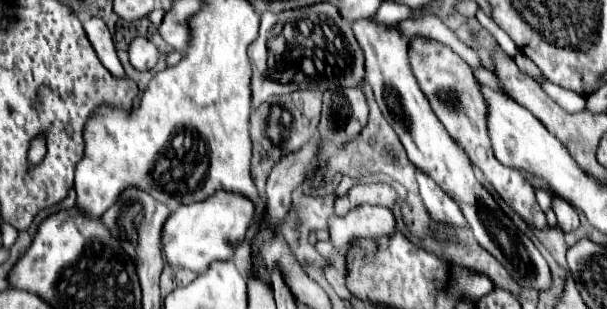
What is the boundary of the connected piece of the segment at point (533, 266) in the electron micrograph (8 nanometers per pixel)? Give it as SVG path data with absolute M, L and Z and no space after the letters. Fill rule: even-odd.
M372 19L356 21L352 25L352 31L366 57L366 81L372 85L376 103L380 105L388 123L394 127L402 145L406 147L410 161L420 171L430 175L440 187L444 187L444 191L458 203L476 241L502 263L502 267L510 273L510 277L520 287L550 289L552 273L548 263L536 249L536 245L510 221L510 217L504 215L504 211L498 207L494 197L478 183L468 155L448 137L446 129L432 113L428 99L420 91L410 71L410 63L406 55L408 37L400 35L400 31L394 25L380 25L374 23Z

